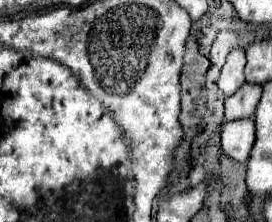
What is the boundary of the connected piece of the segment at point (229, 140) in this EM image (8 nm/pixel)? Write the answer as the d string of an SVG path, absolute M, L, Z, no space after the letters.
M253 119L227 121L221 127L221 147L231 159L245 163L255 143L255 123Z

